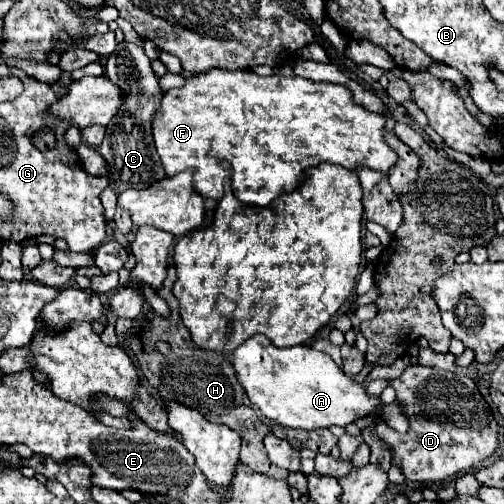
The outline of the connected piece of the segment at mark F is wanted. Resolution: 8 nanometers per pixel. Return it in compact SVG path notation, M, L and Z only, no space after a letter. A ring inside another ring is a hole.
M222 68L194 74L186 80L184 88L168 90L152 122L156 150L166 176L190 168L194 170L194 188L204 198L220 200L226 190L232 190L240 202L254 206L268 206L274 198L290 194L298 184L302 184L306 170L322 162L342 164L348 170L362 166L388 174L390 168L398 164L398 154L384 140L384 126L386 118L356 104L352 92L342 84L312 82L300 76L262 78L250 70ZM222 160L230 164L230 170L222 168Z

